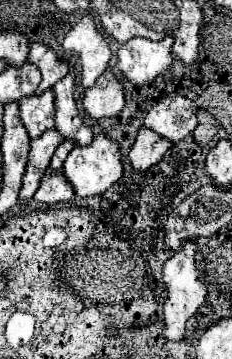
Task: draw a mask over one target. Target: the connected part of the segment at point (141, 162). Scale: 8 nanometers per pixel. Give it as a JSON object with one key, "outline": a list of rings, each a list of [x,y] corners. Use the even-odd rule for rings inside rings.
{"outline":[[[140,127],[136,143],[130,149],[130,163],[136,171],[146,171],[152,165],[156,165],[170,147],[172,147],[170,139],[160,137],[148,127]]]}

